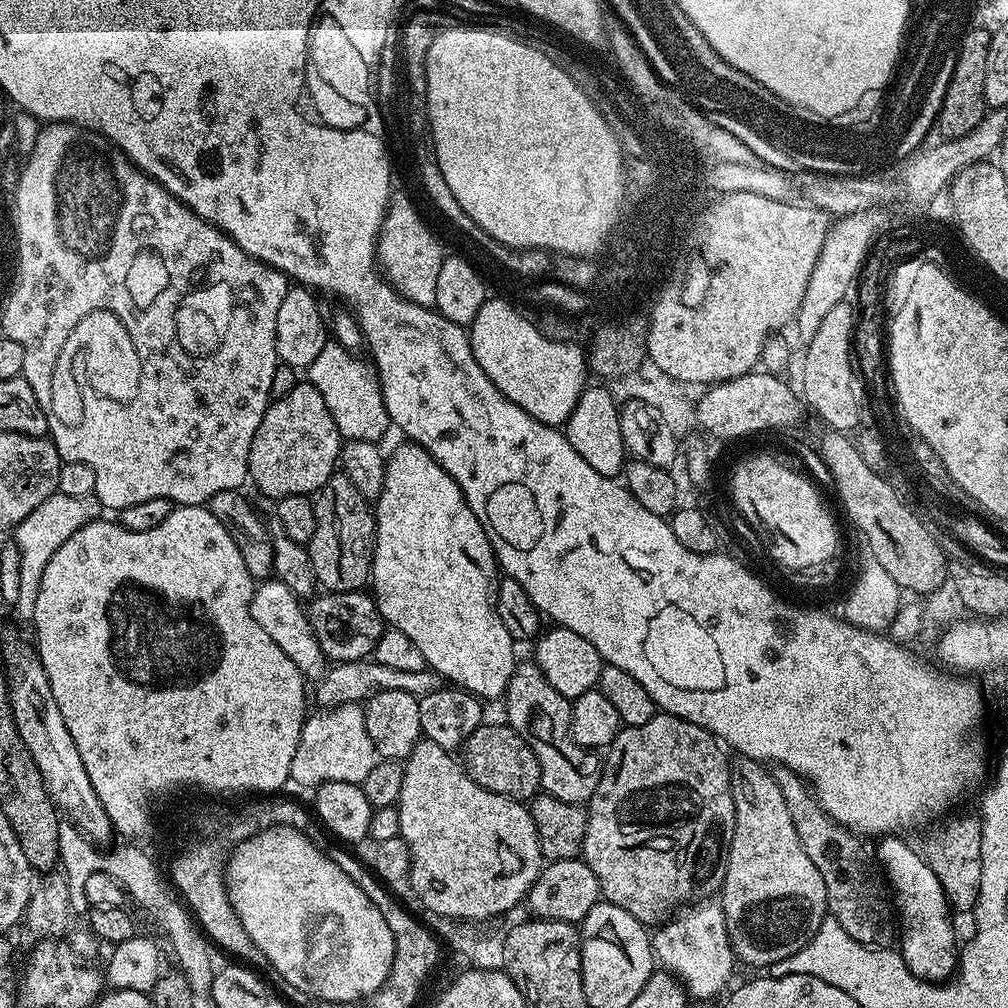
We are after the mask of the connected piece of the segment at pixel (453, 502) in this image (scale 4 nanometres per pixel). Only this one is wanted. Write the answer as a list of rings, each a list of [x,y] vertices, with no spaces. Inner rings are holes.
[[[404,442],[404,445],[393,456],[389,455],[387,457],[384,465],[382,494],[374,501],[374,513],[376,529],[370,592],[375,599],[385,625],[388,628],[397,628],[402,634],[406,634],[406,638],[410,638],[410,642],[414,642],[414,646],[418,646],[418,650],[422,650],[425,665],[439,676],[444,677],[449,685],[463,688],[464,691],[472,693],[473,696],[480,697],[481,701],[484,702],[489,702],[488,700],[499,701],[508,691],[508,683],[518,663],[518,657],[516,657],[517,645],[513,641],[510,630],[506,630],[506,626],[502,626],[502,618],[498,618],[496,613],[498,565],[494,550],[490,546],[490,538],[486,538],[486,530],[482,530],[482,522],[478,522],[474,510],[470,510],[458,482],[454,482],[454,478],[450,474],[446,474],[446,470],[442,470],[442,466],[438,466],[436,459],[421,444]]]

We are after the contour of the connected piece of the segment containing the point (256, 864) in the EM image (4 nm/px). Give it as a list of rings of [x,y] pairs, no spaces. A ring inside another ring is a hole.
[[[290,824],[270,827],[257,836],[237,844],[228,857],[227,867],[224,869],[224,885],[228,887],[230,902],[238,914],[242,926],[246,926],[246,934],[250,934],[254,946],[258,946],[258,950],[262,950],[262,954],[266,954],[266,958],[270,958],[270,966],[274,966],[274,970],[278,970],[278,974],[282,974],[282,978],[286,978],[286,982],[290,982],[290,986],[298,986],[298,990],[302,990],[302,994],[311,996],[313,1001],[353,1003],[356,1000],[366,1000],[386,982],[395,960],[394,934],[391,932],[390,926],[386,924],[386,918],[382,918],[379,907],[362,892],[361,887],[337,863],[331,861],[327,851],[319,849],[307,833],[301,831],[299,827]]]

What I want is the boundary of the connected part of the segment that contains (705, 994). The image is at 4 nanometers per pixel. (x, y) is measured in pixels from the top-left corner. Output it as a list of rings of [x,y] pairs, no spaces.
[[[705,898],[681,912],[684,912],[681,916],[673,915],[655,929],[651,937],[652,951],[659,967],[665,972],[671,972],[684,985],[685,993],[693,1001],[708,1000],[729,987],[728,979],[732,971],[738,968],[726,930],[724,906],[719,899]]]

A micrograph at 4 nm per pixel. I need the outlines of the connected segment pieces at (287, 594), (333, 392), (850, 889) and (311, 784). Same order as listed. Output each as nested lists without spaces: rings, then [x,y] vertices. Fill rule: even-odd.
[[[275,578],[261,581],[254,589],[251,598],[251,617],[262,627],[282,652],[298,666],[305,679],[317,680],[328,668],[328,659],[318,640],[314,638],[313,628],[309,624],[307,611],[301,597],[287,589],[286,584]]]
[[[328,341],[311,366],[306,369],[307,381],[325,399],[327,409],[338,426],[345,441],[358,440],[377,443],[391,427],[391,420],[385,410],[384,396],[380,392],[379,380],[373,367],[360,362],[355,353],[344,349],[335,341]]]
[[[775,765],[771,773],[782,791],[782,798],[786,801],[786,808],[793,819],[794,830],[798,833],[803,850],[822,874],[829,915],[858,943],[877,948],[891,947],[896,938],[896,924],[888,920],[886,898],[876,878],[869,851],[867,854],[864,850],[865,843],[825,814],[803,777],[784,765]]]
[[[359,703],[316,710],[302,726],[298,750],[294,750],[294,762],[290,762],[290,780],[293,785],[301,784],[309,790],[315,790],[326,782],[363,785],[366,774],[374,770],[377,759],[374,742],[370,742],[370,734],[366,734],[366,718]]]

